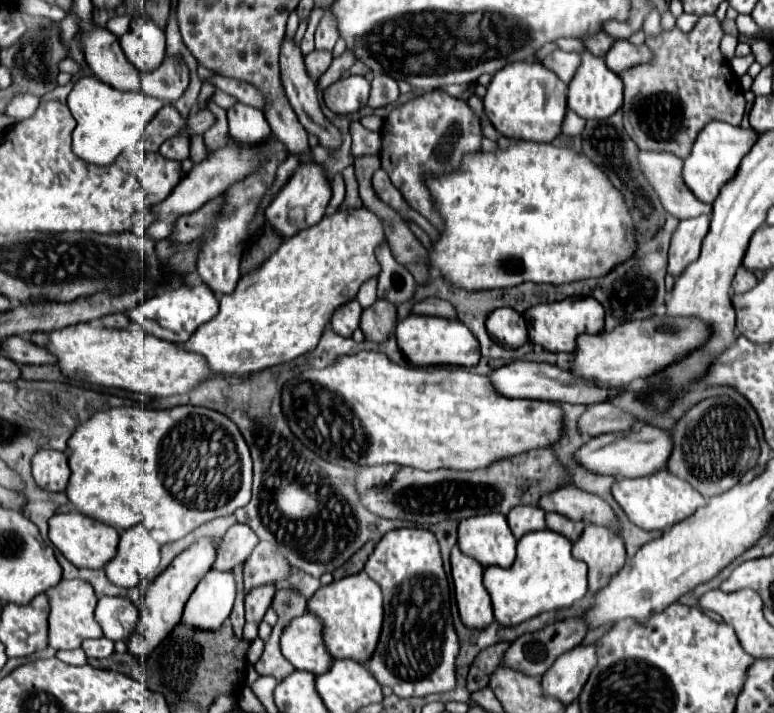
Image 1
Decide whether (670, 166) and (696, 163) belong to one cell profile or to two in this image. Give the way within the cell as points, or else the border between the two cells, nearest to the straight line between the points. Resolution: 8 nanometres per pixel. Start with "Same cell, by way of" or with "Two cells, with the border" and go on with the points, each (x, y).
Two cells, with the border (684, 160), (682, 171), (684, 183), (700, 201), (713, 204)

